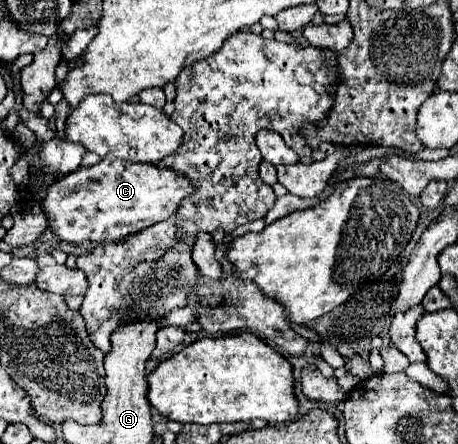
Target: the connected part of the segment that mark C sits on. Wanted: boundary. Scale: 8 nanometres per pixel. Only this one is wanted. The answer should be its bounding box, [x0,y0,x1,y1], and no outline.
[42,156,194,244]

